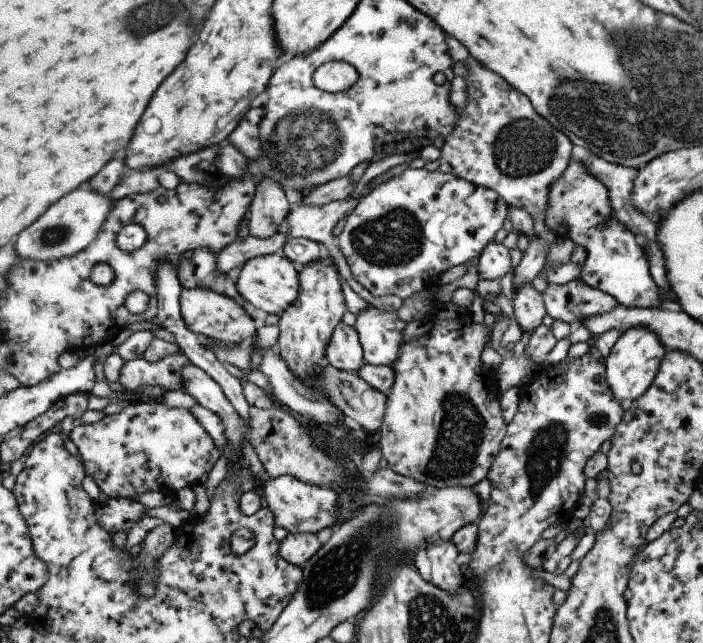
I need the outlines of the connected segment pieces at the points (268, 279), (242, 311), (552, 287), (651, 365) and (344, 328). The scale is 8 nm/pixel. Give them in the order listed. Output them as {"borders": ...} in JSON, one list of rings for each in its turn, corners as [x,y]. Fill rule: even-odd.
{"borders":[[[[269,254],[249,260],[244,268],[236,274],[239,292],[251,308],[261,309],[267,314],[283,315],[298,301],[302,293],[302,283],[300,282],[301,269],[295,265],[288,257],[280,258],[277,254]]],[[[198,287],[195,289],[183,288],[182,313],[186,326],[194,334],[202,334],[212,340],[219,341],[221,344],[244,345],[253,341],[257,336],[258,330],[255,320],[251,314],[246,312],[246,308],[235,302],[229,296],[214,292],[213,290]]],[[[581,276],[565,285],[549,282],[543,294],[549,317],[573,327],[581,325],[589,316],[607,313],[619,305],[611,294],[591,287]]],[[[642,327],[630,329],[622,334],[611,355],[606,358],[607,381],[613,391],[614,398],[622,404],[627,412],[631,406],[645,393],[657,375],[661,358],[666,354],[665,348],[659,343],[658,336]]],[[[343,322],[335,330],[327,357],[332,366],[349,373],[358,373],[367,364],[366,353],[358,331]]]]}

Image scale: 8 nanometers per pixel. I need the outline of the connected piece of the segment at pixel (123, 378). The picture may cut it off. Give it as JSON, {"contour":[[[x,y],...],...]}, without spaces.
{"contour":[[[182,350],[157,363],[148,362],[144,358],[127,361],[121,368],[118,388],[130,390],[133,393],[145,386],[159,386],[166,391],[183,389],[185,379],[182,378],[182,370],[188,363],[191,362]]]}

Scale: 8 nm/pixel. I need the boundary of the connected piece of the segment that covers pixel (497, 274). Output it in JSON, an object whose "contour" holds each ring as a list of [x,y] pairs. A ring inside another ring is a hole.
{"contour":[[[489,244],[478,258],[477,272],[480,279],[501,279],[512,269],[512,255],[503,244]]]}

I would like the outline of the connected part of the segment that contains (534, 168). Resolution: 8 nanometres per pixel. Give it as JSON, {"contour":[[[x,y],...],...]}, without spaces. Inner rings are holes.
{"contour":[[[469,57],[465,60],[467,74],[464,77],[468,83],[468,102],[466,109],[458,117],[458,124],[455,126],[454,134],[446,139],[445,145],[441,148],[443,160],[452,167],[452,172],[475,184],[477,187],[484,187],[495,190],[511,207],[525,210],[534,221],[536,234],[553,245],[558,236],[546,226],[546,213],[550,206],[551,190],[560,182],[563,174],[572,162],[571,152],[575,144],[557,127],[552,126],[534,108],[531,100],[510,86],[499,74],[486,68],[479,60]]]}

